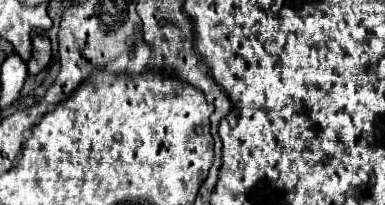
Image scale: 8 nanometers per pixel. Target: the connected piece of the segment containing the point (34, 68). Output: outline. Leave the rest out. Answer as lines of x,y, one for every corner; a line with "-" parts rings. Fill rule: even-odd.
35,35
33,37
33,55
27,61
27,73
37,75
41,73
51,59
51,41
47,35

